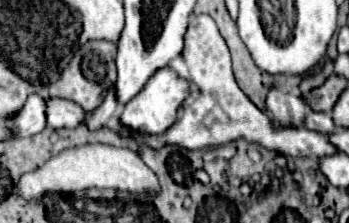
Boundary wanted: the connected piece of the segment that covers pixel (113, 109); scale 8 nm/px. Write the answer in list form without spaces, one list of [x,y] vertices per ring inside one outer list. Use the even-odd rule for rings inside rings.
[[[112,86],[110,92],[106,94],[104,102],[90,114],[88,118],[88,126],[90,130],[98,130],[100,126],[106,126],[112,118],[116,118],[116,112],[118,112],[118,102],[116,102],[116,88]]]

